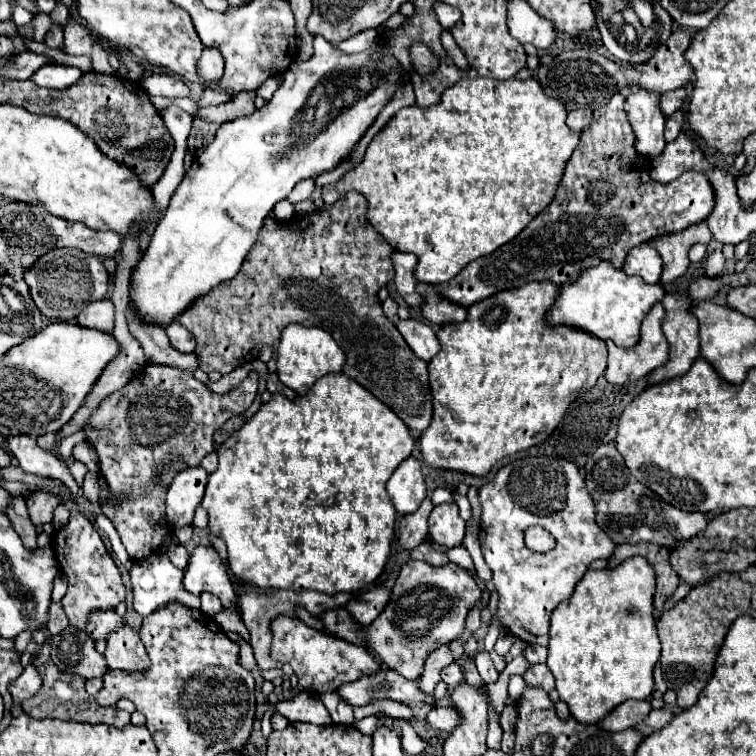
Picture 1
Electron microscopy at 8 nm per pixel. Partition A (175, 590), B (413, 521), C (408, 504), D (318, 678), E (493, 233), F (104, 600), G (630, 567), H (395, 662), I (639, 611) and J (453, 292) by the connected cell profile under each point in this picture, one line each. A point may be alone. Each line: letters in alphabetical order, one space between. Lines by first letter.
A
B
C
D
E
F
G I
H
J

